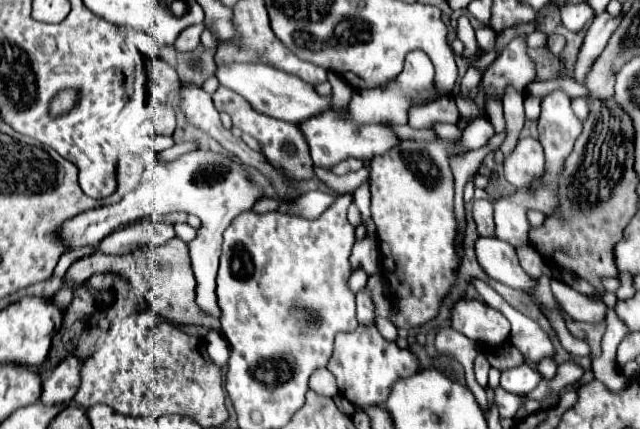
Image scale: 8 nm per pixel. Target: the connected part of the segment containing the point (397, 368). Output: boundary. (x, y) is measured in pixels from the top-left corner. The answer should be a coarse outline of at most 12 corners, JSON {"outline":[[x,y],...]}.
{"outline":[[376,326],[336,336],[326,368],[358,408],[384,406],[418,358]]}

